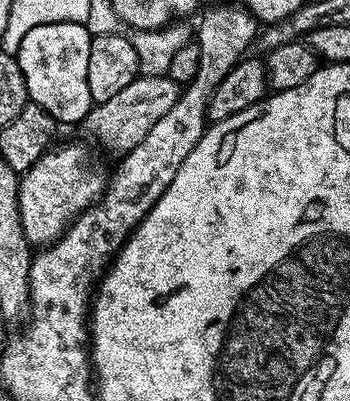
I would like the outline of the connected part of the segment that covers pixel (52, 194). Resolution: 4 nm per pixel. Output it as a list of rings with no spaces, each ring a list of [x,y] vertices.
[[[68,143],[65,147],[58,147],[45,151],[29,171],[20,175],[19,216],[23,235],[32,245],[55,243],[64,230],[99,199],[108,182],[109,172],[96,164],[91,146]]]

